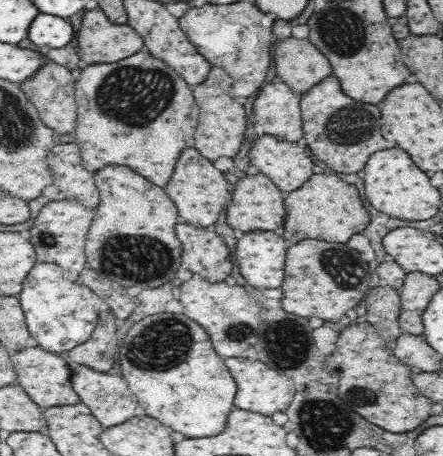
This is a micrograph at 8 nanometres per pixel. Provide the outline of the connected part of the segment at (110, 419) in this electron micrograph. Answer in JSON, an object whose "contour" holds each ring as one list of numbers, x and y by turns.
{"contour":[[79,364,72,371,73,389,77,391,77,395,81,397,81,401,93,411,93,415,105,425,105,427,113,427,119,423,125,423,127,419,135,417,141,413,137,397,133,395,133,391,129,389,126,379,121,376,107,375,106,372,97,372,87,365]]}

